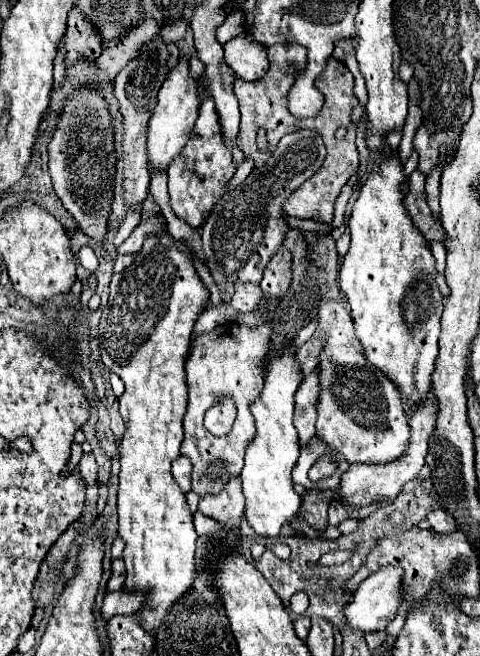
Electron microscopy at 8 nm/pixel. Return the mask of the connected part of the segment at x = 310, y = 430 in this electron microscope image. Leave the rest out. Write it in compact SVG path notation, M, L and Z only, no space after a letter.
M313 371L303 379L295 395L295 429L297 429L301 447L303 443L309 443L309 439L315 435L317 393L319 393L319 377L317 377L317 371Z

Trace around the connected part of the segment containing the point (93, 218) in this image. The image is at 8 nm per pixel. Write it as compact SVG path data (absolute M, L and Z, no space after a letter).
M81 91L71 95L65 103L59 125L49 141L49 171L53 187L65 209L77 219L79 227L95 241L105 237L109 207L111 207L111 179L115 173L113 129L107 103L95 91Z

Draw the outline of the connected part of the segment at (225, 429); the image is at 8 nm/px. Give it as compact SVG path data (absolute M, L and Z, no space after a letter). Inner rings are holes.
M223 397L205 413L205 429L213 435L225 435L231 431L235 419L235 405L229 397Z

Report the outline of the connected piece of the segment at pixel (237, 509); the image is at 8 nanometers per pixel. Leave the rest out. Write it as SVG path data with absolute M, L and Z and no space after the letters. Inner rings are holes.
M231 477L229 485L217 497L205 497L199 501L199 511L219 523L241 527L241 515L245 509L245 497L241 493L239 477Z

